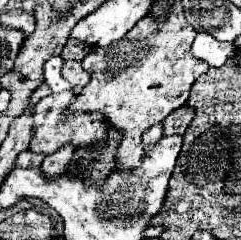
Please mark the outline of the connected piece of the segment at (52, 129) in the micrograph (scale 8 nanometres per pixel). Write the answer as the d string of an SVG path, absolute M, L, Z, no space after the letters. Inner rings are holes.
M63 91L63 93L51 93L33 105L33 137L29 143L29 151L53 155L65 145L73 145L75 149L85 149L93 143L107 139L109 133L107 117L101 111L69 113L67 107L71 105L73 99L75 99L73 91Z

